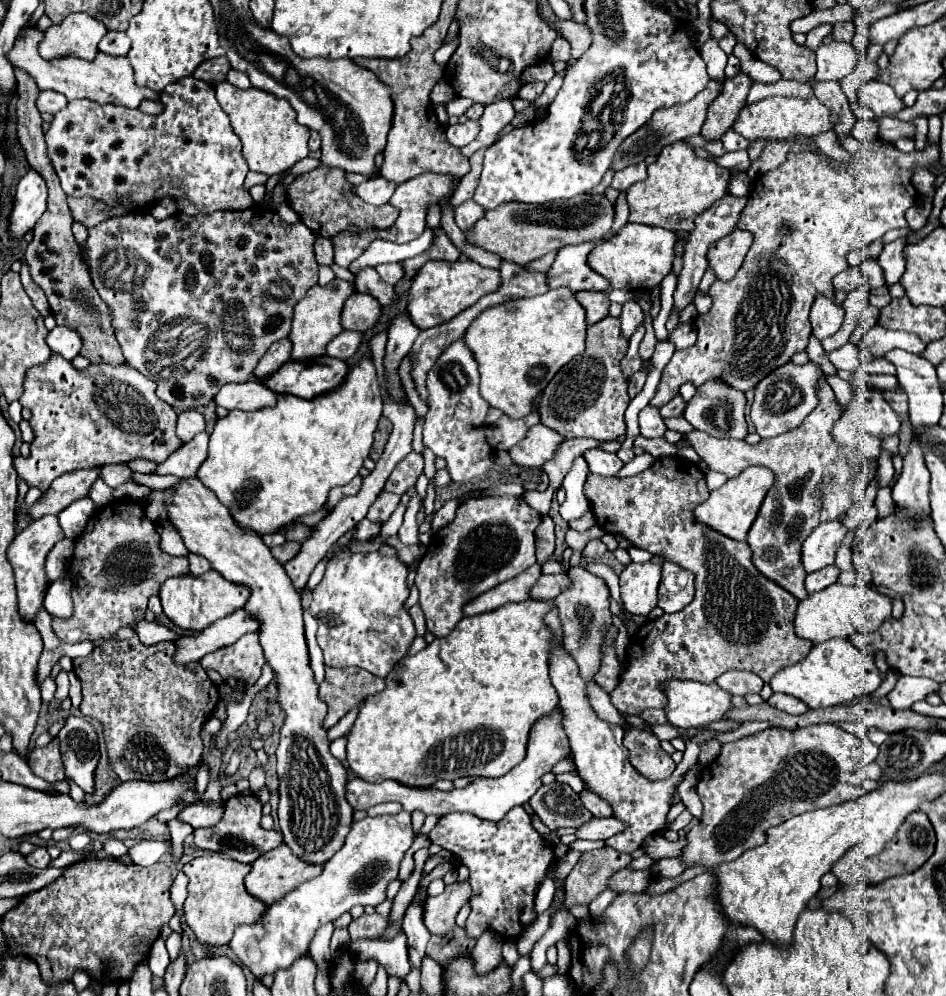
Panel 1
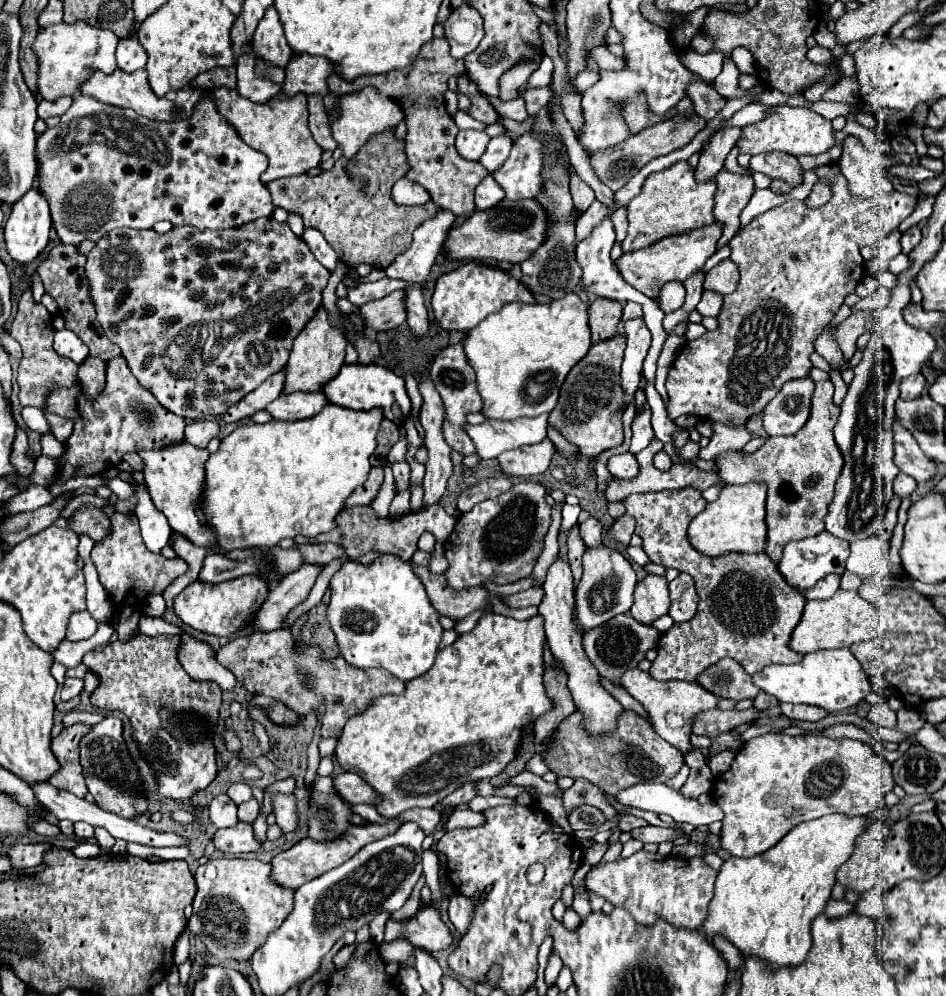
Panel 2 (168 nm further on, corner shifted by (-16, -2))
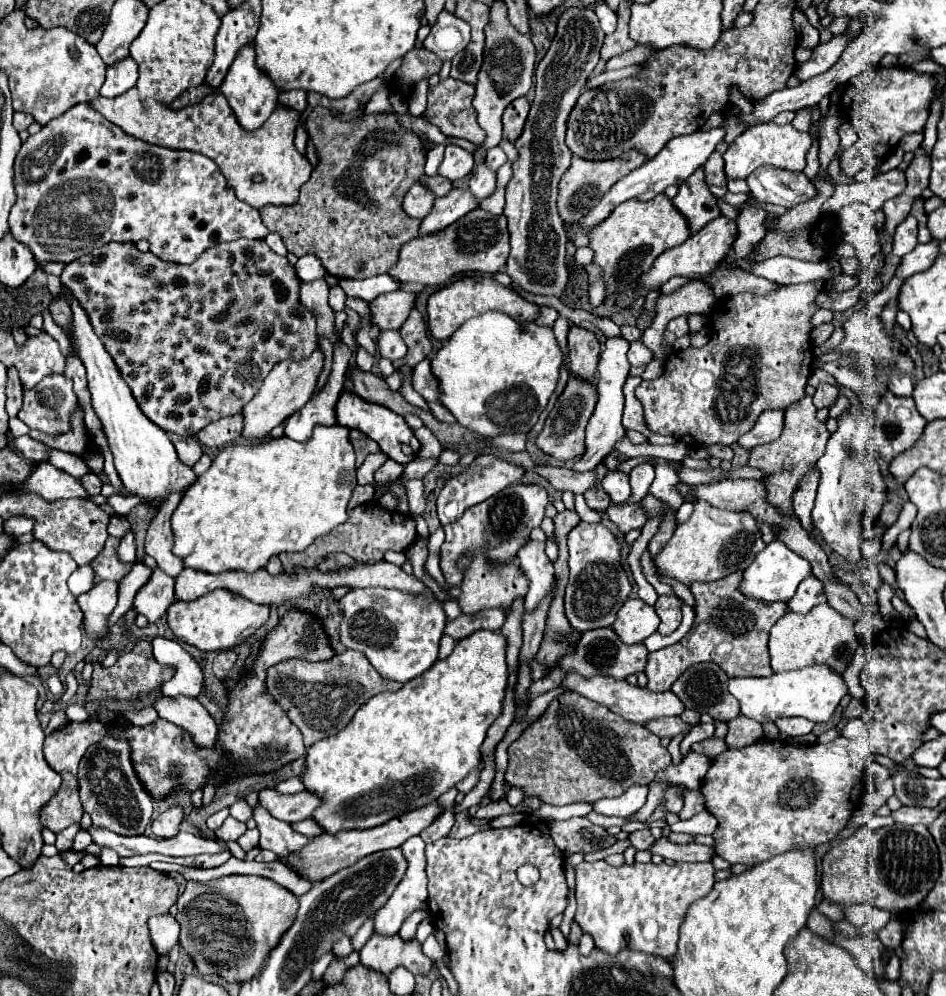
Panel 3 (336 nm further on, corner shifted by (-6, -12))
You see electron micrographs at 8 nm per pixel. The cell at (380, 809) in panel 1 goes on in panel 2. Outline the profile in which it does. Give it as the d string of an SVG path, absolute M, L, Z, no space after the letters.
M492 612L484 614L472 632L460 634L452 646L438 652L432 670L408 682L402 698L394 694L374 698L362 714L346 722L334 750L336 762L374 788L382 798L374 808L384 818L394 818L410 808L432 808L460 788L464 780L484 780L500 774L516 756L522 728L530 730L536 718L552 708L542 684L544 638L540 616L518 622Z

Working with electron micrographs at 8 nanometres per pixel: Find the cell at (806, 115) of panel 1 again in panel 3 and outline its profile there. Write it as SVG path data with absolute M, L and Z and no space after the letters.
M774 122L760 124L760 126L754 126L750 130L742 132L730 144L730 148L724 152L724 170L726 170L728 178L742 178L742 180L750 172L754 172L758 166L764 166L764 164L798 172L798 170L804 170L806 154L810 148L812 148L812 136L808 132L796 130L792 124L788 124L788 126L780 126Z

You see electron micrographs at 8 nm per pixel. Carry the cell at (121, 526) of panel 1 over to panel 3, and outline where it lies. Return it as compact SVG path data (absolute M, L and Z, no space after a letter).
M108 536L104 550L92 560L90 566L94 570L94 584L98 584L98 580L120 582L132 570L134 564L118 562L118 544L120 544L120 538Z

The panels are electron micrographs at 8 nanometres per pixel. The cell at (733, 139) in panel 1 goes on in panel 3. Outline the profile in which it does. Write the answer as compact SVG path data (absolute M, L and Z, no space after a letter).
M756 168L754 174L750 174L746 178L748 186L750 186L750 194L764 204L778 204L784 208L792 208L808 198L812 198L816 194L814 186L810 184L810 180L806 178L804 172L782 172L778 168Z

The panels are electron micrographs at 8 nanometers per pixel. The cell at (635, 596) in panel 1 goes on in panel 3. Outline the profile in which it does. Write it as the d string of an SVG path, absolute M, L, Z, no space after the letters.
M628 598L622 604L612 628L616 630L622 642L636 644L644 642L650 634L654 634L658 624L660 618L652 606L648 606L640 598Z

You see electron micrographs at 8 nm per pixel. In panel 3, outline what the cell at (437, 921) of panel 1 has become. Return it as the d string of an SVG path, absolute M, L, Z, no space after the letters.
M372 934L360 950L360 962L382 974L390 974L396 966L404 966L414 976L428 974L434 966L434 960L422 952L422 944L416 938L402 940L400 934Z

